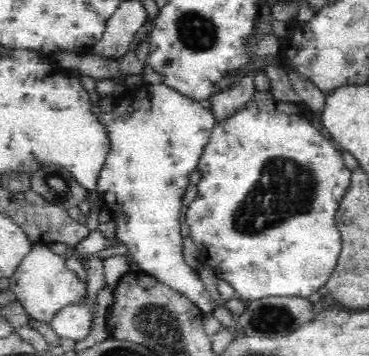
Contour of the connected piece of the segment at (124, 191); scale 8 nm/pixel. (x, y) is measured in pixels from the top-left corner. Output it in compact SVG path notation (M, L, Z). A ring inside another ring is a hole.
M139 85L126 89L116 98L112 113L100 113L98 119L106 128L110 151L98 177L96 190L103 197L103 207L110 210L116 222L116 237L128 248L128 254L139 269L176 291L182 292L203 315L213 313L218 303L204 288L197 272L184 260L183 237L180 233L182 197L188 187L188 177L198 169L198 162L215 128L214 115L191 97L178 93L169 85Z

